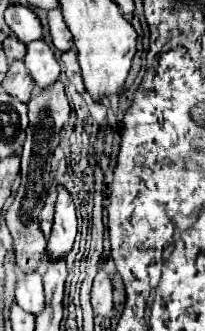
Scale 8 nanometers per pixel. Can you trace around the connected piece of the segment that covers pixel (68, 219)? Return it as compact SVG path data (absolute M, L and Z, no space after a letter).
M56 183L56 189L58 189L56 217L54 217L52 235L48 239L48 255L50 255L50 259L66 255L72 249L74 237L76 237L76 231L78 231L76 207L74 207L74 201L72 201L68 189L64 185L60 185L60 183Z

